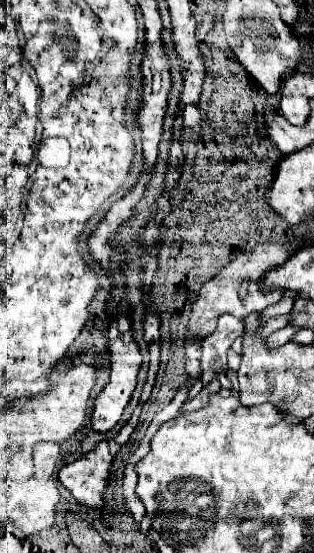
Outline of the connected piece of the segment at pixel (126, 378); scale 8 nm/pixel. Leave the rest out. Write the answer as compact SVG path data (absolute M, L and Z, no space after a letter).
M118 317L118 319L110 319L108 329L106 329L106 349L110 353L110 381L108 385L102 389L104 401L94 401L94 411L92 411L92 429L106 433L110 431L122 417L124 407L128 405L132 391L136 387L136 375L138 369L142 365L142 355L132 339L132 331L130 331L130 319L128 317Z

